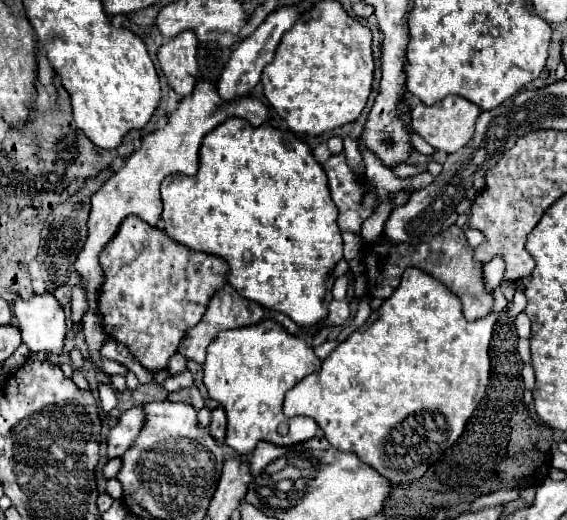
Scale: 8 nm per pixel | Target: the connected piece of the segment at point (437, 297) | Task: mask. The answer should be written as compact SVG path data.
M409 268L399 288L373 318L341 342L321 364L321 368L285 394L285 416L309 416L325 432L325 438L343 452L353 452L375 472L385 476L393 488L417 482L441 454L463 434L465 424L489 384L489 342L493 336L495 314L483 320L467 322L461 314L461 302L439 280L417 268Z

